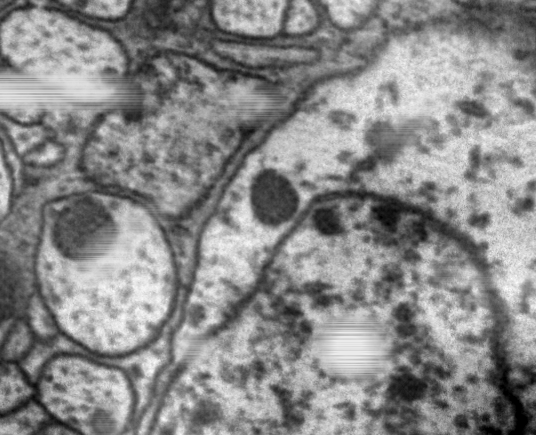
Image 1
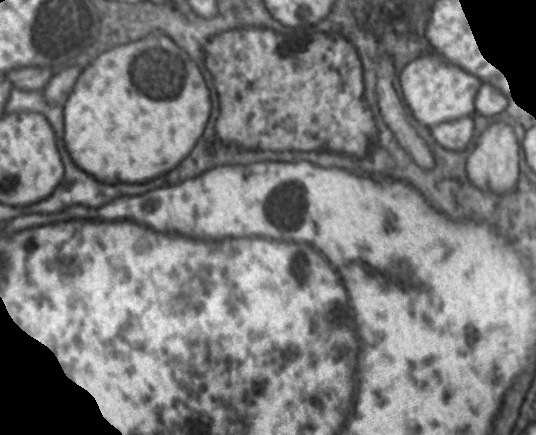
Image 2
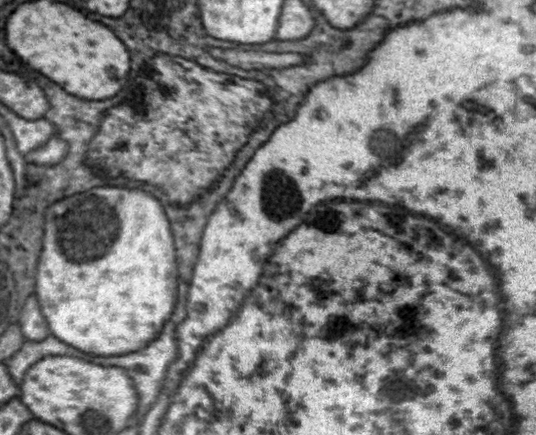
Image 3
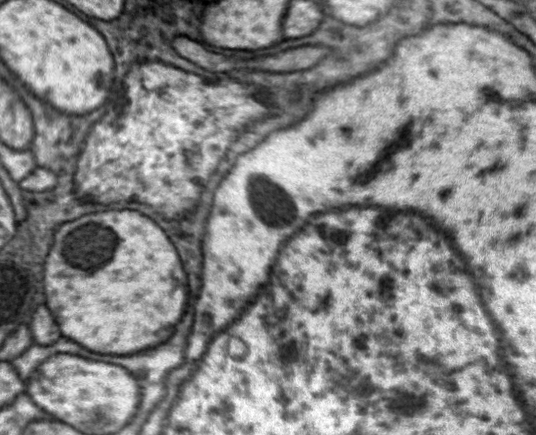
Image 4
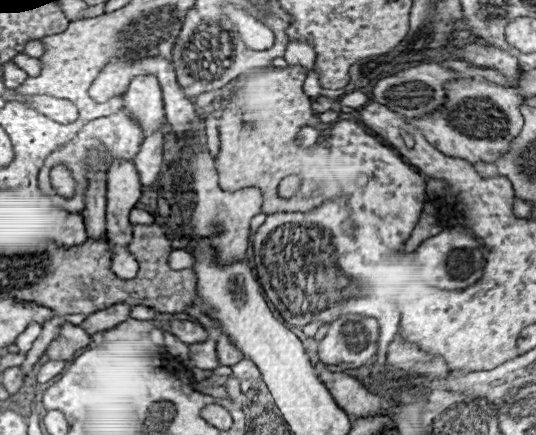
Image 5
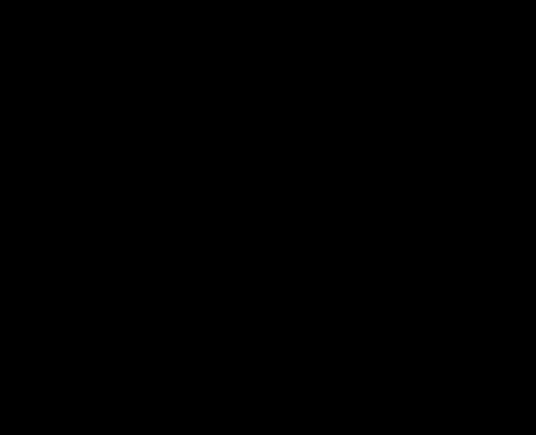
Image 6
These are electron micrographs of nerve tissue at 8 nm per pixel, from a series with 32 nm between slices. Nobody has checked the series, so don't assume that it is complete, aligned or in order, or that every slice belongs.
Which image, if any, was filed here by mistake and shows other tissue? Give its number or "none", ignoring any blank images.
5

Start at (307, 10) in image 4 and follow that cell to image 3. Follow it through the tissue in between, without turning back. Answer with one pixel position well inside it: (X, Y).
(297, 20)

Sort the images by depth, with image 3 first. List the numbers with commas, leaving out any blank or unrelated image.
3, 1, 2, 4

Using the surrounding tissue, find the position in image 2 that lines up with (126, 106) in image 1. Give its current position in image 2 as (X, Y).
(287, 43)

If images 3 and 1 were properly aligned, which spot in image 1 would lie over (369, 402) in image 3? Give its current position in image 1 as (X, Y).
(380, 400)

